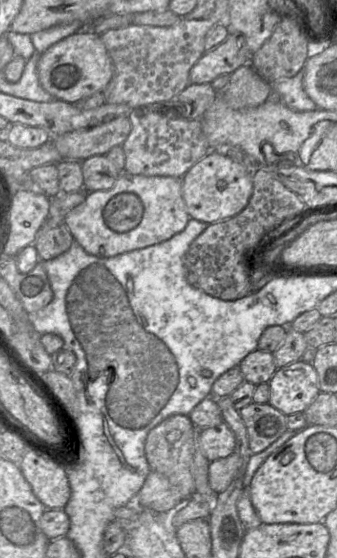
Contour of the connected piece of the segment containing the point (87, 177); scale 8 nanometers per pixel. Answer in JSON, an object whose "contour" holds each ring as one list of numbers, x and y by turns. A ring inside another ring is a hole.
{"contour":[[95,155,81,162,86,192,111,189,121,175,121,171,106,155]]}

